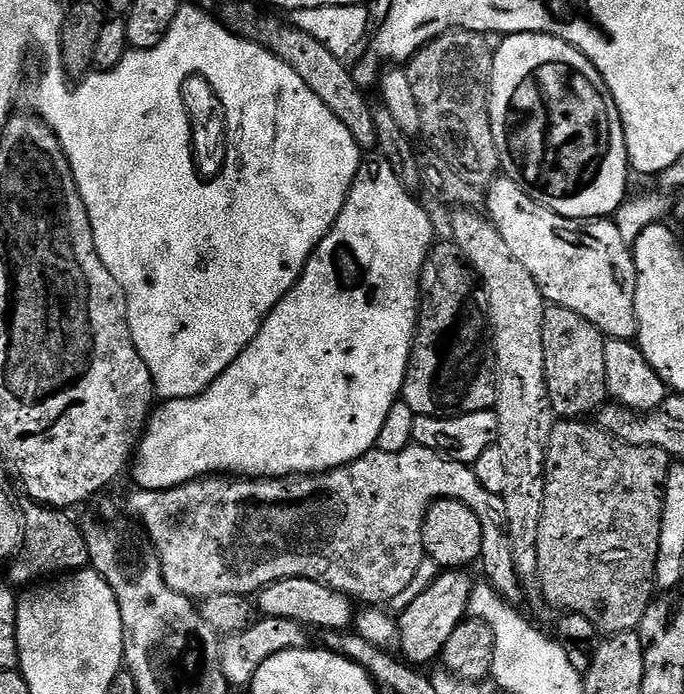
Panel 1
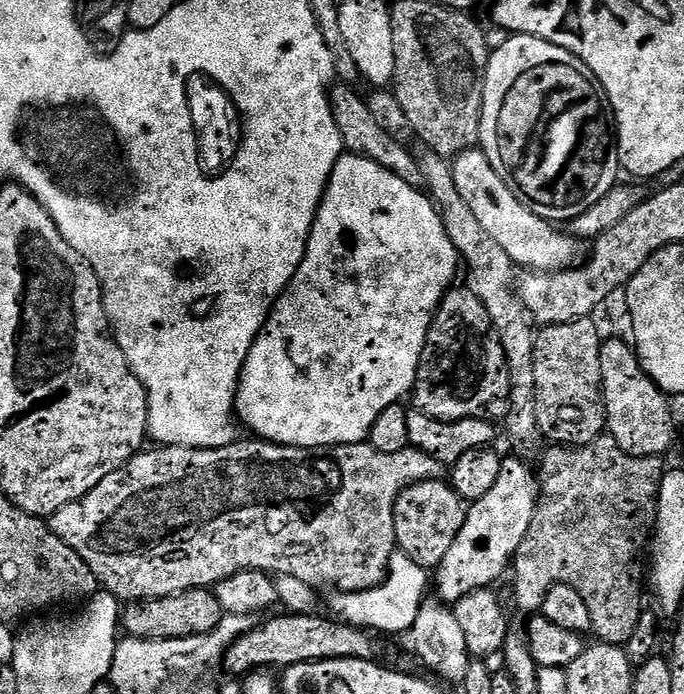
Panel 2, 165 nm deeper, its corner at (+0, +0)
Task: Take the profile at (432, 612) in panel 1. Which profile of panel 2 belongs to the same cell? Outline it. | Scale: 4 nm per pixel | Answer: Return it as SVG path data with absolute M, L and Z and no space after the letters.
M501 459L498 482L494 482L494 487L482 494L482 498L471 501L464 513L462 530L458 530L458 538L454 538L454 546L450 546L446 558L434 569L435 595L443 603L455 606L471 591L491 589L495 580L509 571L522 538L526 538L526 530L530 530L539 499L540 482L533 465L531 468L524 460Z

